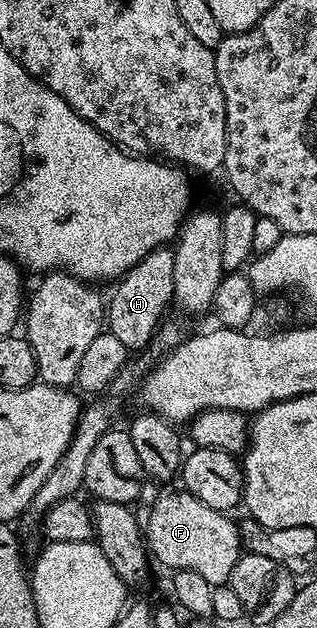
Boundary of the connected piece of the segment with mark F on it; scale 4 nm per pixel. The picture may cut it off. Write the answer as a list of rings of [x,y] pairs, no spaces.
[[[160,493],[146,511],[145,541],[154,561],[156,558],[161,565],[168,566],[171,572],[197,572],[213,587],[230,583],[233,568],[245,550],[238,525],[234,521],[231,523],[224,511],[209,508],[209,504],[201,504],[201,500],[192,494],[178,493]]]

